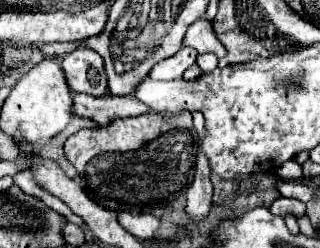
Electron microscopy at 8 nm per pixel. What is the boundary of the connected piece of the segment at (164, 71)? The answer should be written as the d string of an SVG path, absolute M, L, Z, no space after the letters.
M182 47L176 55L168 57L166 61L156 63L152 79L180 79L182 73L196 61L196 49L192 47Z

